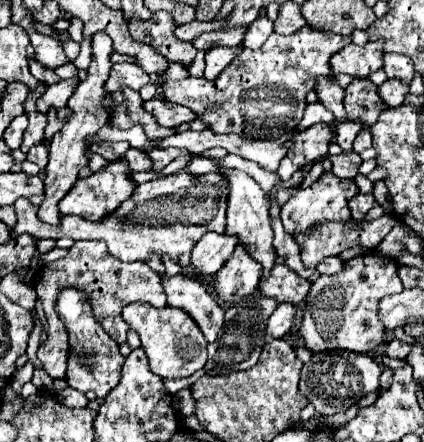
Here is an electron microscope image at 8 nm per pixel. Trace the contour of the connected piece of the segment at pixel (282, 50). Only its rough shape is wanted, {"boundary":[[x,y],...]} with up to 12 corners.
{"boundary":[[308,26],[162,96],[218,134],[278,138],[348,36]]}

